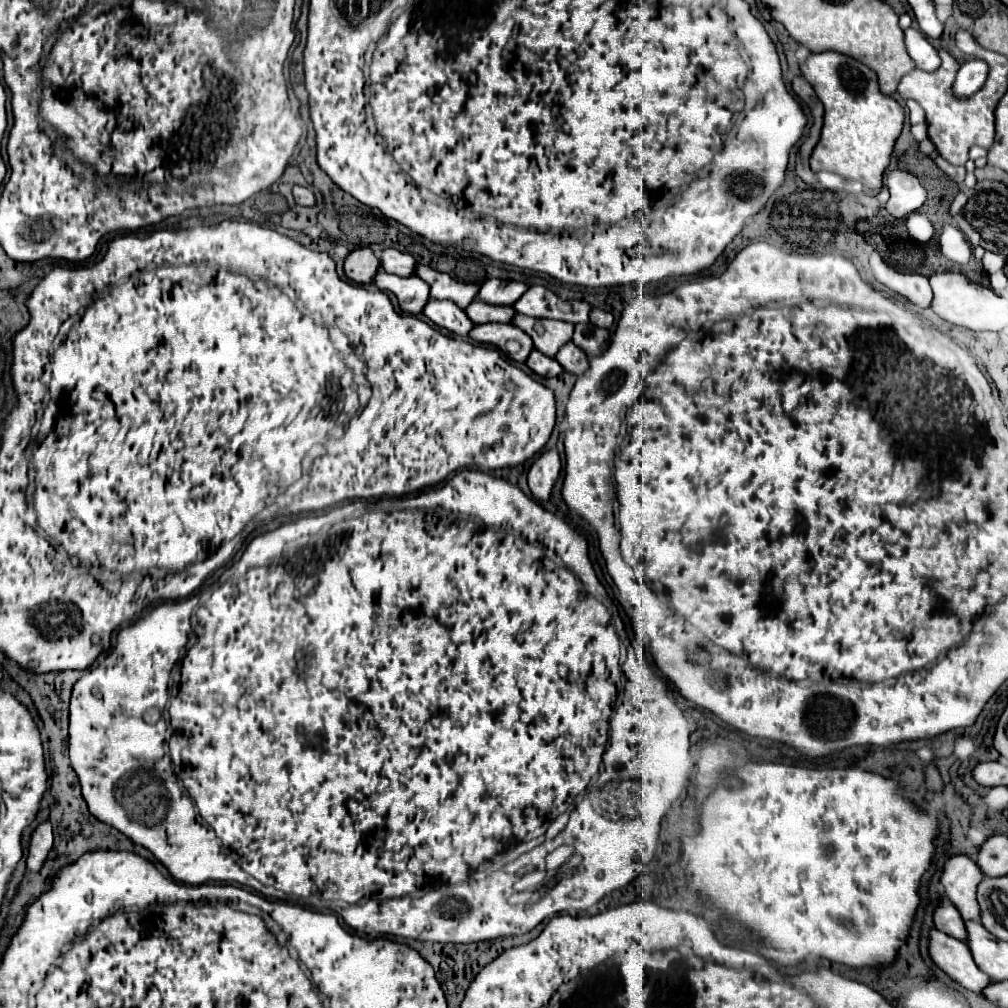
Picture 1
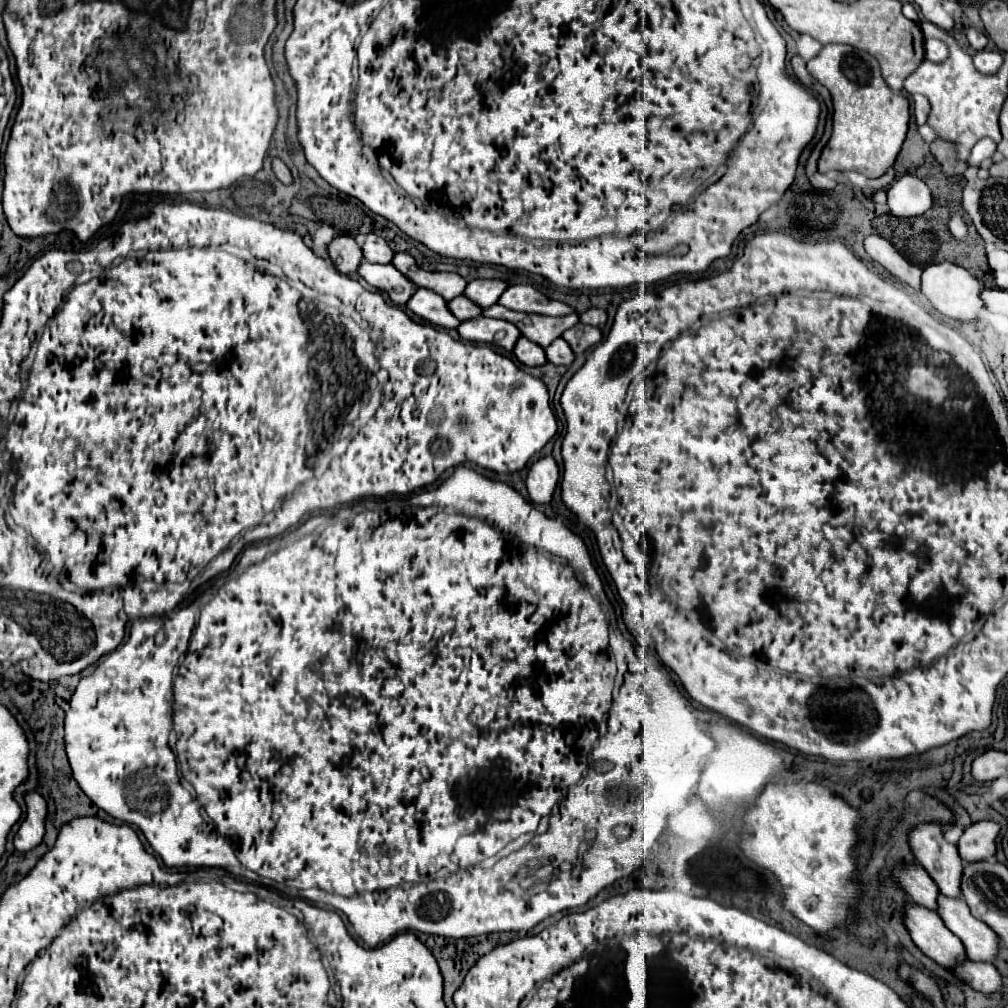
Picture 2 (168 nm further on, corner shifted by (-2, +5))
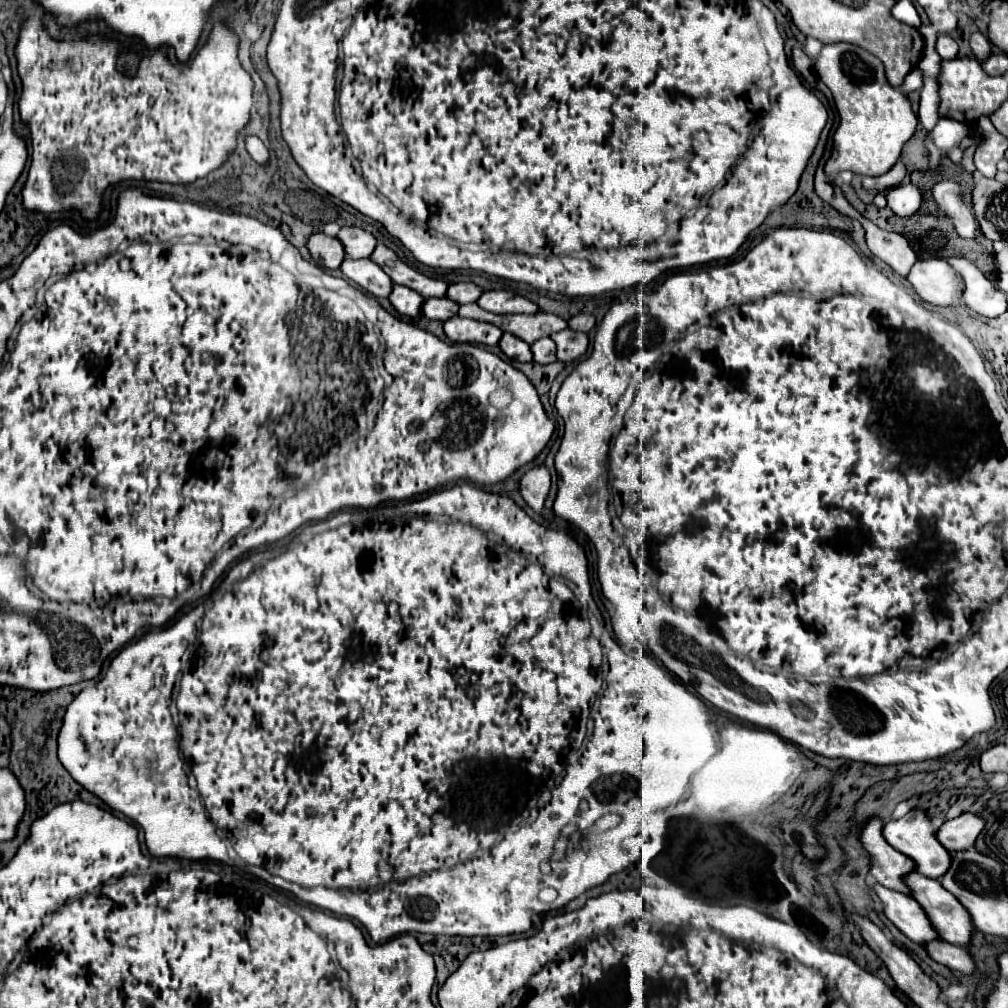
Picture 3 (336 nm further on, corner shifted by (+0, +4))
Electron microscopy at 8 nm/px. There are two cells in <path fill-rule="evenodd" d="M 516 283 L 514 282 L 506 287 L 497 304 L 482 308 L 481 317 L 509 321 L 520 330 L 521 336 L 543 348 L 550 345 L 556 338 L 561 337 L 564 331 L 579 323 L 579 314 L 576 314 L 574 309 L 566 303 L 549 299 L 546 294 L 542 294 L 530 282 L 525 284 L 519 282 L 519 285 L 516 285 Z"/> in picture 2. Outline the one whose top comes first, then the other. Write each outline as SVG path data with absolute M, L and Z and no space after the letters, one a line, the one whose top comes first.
M519 282L519 285L516 283L506 287L506 290L500 295L498 305L512 311L553 317L569 315L569 313L574 312L574 309L566 303L549 299L546 294L542 294L530 282L525 284Z
M498 304L482 308L481 317L509 321L520 330L521 336L543 348L550 345L556 338L561 337L564 331L579 323L579 314L575 312L553 317L512 311Z

